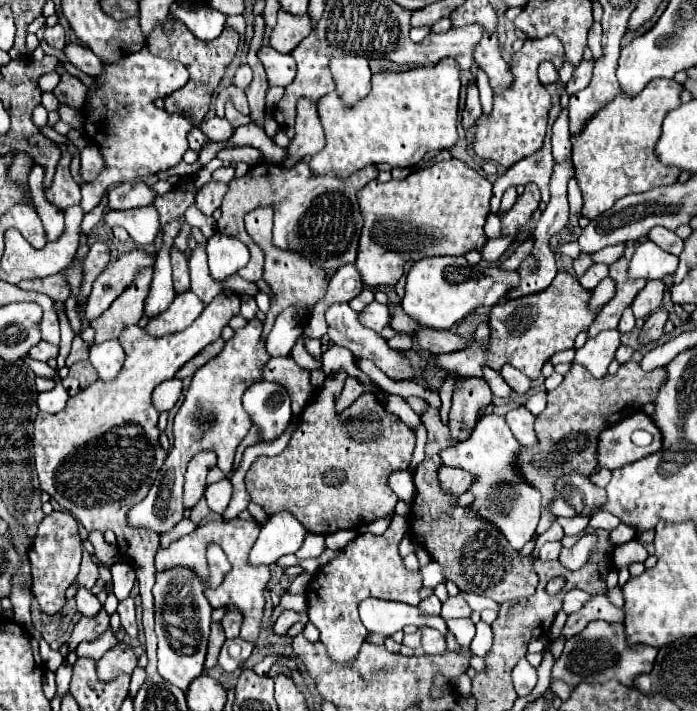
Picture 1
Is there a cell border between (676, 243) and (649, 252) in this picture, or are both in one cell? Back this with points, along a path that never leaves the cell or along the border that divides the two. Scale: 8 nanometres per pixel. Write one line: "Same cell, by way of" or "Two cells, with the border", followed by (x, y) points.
Two cells, with the border (645, 239), (652, 241), (661, 249), (664, 249), (665, 251), (668, 251), (669, 253), (678, 256)

